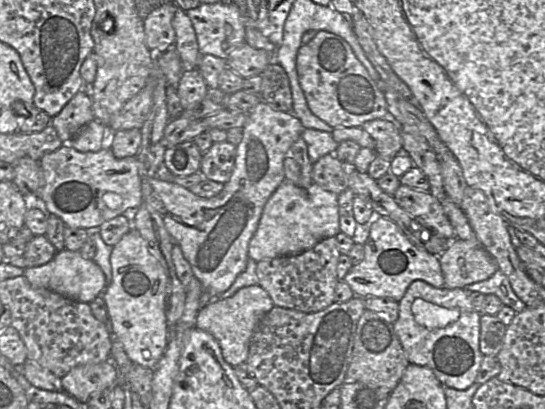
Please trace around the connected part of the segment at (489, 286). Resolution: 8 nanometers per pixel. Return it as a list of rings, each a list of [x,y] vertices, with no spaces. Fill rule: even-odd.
[[[499,269],[488,279],[469,284],[464,288],[483,294],[494,294],[504,305],[511,307],[516,313],[526,307],[513,291],[507,276]]]

